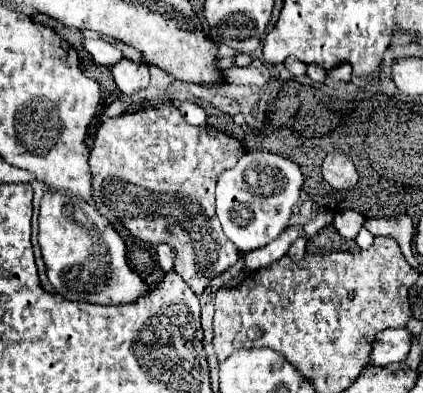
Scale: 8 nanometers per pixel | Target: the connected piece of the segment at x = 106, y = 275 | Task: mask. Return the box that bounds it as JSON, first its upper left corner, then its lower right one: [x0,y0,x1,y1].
[38,191,148,305]

